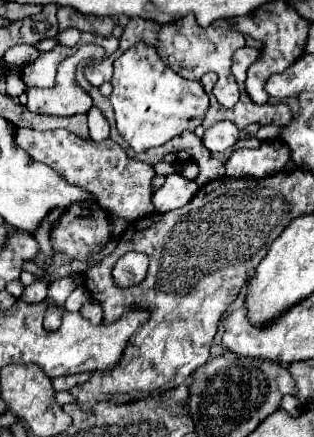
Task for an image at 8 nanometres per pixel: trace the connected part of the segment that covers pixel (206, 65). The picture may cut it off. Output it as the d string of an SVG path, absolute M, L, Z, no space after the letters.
M131 17L127 27L123 29L123 37L121 37L121 45L119 45L119 51L113 53L111 57L99 61L99 63L91 63L85 67L85 79L93 85L93 87L99 87L103 85L105 81L111 81L111 75L113 75L113 61L125 53L131 45L137 45L137 43L147 43L151 47L157 49L161 61L173 69L177 75L181 75L183 79L201 79L201 75L205 75L207 71L215 71L219 75L219 81L215 85L215 97L217 101L223 105L223 107L231 107L233 103L237 103L239 99L239 89L237 89L237 81L231 73L231 65L233 65L233 53L237 49L241 49L245 45L245 37L233 29L229 29L229 21L215 21L211 23L207 29L199 27L195 23L195 19L189 17L183 17L179 21L173 21L169 25L159 25L155 21L147 21L147 19L141 19L141 17Z

